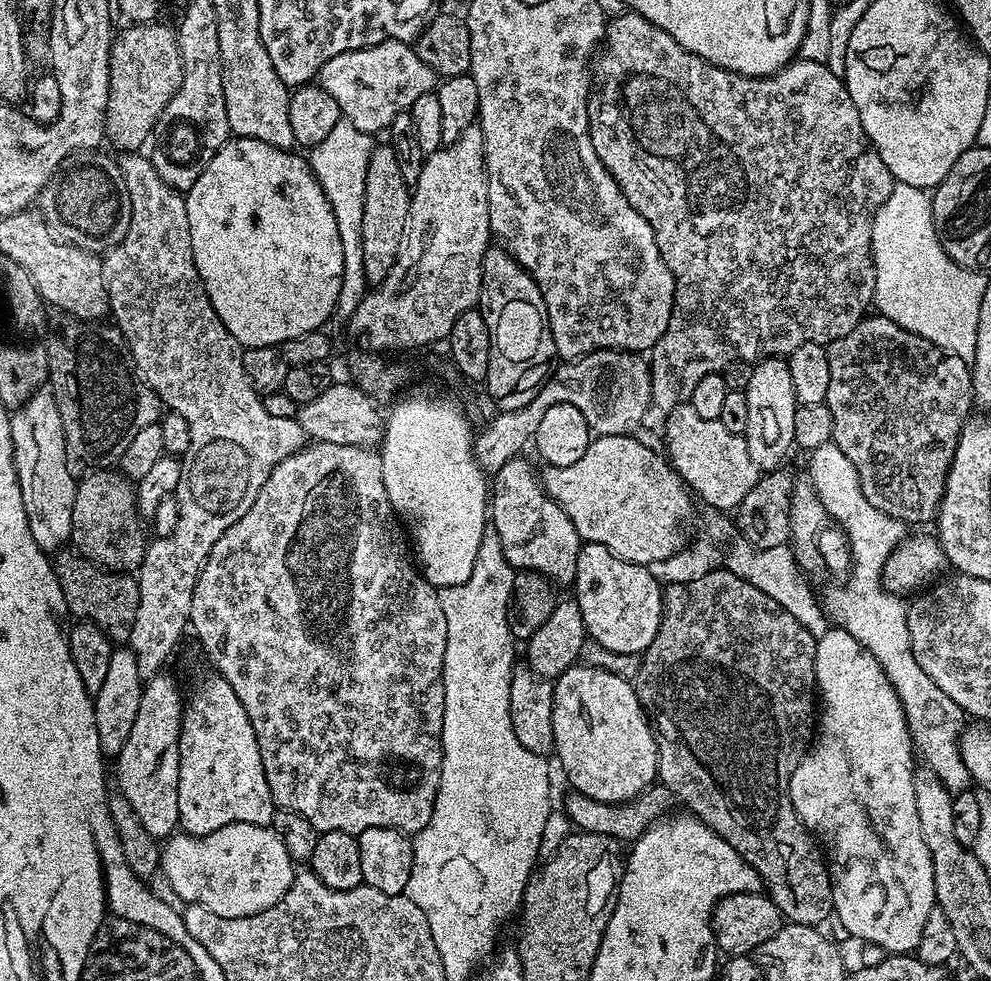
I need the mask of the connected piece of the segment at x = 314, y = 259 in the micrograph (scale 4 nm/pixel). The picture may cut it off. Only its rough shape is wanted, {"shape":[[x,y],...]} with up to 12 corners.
{"shape":[[238,136],[186,190],[226,330],[333,319],[334,210],[303,155]]}

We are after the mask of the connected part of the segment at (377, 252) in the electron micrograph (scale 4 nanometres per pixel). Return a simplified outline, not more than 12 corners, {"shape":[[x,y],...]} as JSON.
{"shape":[[391,143],[366,166],[362,266],[394,266],[411,201]]}

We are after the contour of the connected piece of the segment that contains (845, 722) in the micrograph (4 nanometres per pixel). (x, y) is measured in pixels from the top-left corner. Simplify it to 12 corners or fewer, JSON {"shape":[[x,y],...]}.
{"shape":[[846,629],[816,641],[790,802],[835,919],[915,953],[937,907],[908,723]]}

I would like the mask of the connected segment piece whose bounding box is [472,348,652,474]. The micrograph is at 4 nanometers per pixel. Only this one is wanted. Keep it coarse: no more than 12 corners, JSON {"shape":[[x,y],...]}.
{"shape":[[602,348],[561,363],[518,410],[497,411],[472,453],[495,474],[533,443],[555,404],[596,436],[650,412],[643,355]]}

